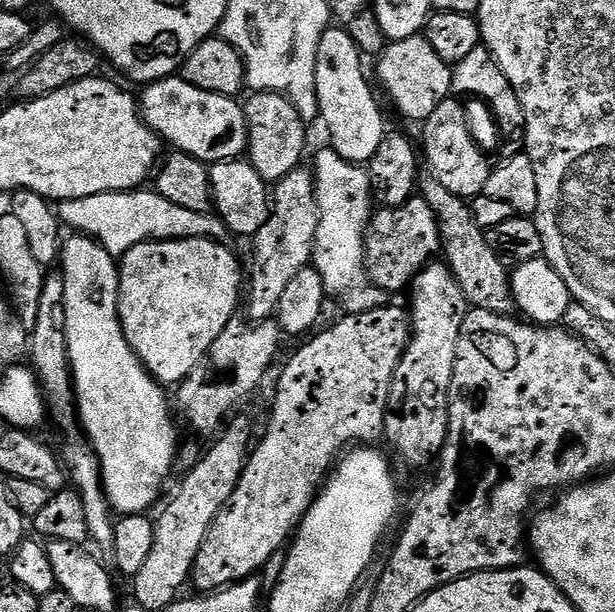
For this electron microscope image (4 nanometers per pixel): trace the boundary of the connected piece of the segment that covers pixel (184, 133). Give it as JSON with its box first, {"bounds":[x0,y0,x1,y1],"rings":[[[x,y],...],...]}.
{"bounds":[142,74,247,166],"rings":[[[179,74],[156,80],[146,85],[142,92],[143,121],[159,135],[160,141],[167,143],[168,140],[174,151],[189,154],[208,166],[220,164],[223,160],[240,159],[246,153],[247,119],[238,99],[201,90],[185,82]]]}

